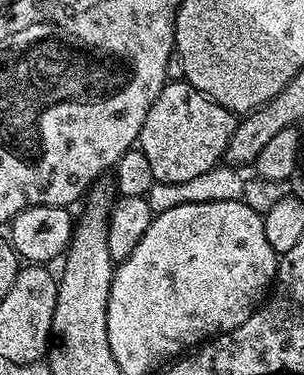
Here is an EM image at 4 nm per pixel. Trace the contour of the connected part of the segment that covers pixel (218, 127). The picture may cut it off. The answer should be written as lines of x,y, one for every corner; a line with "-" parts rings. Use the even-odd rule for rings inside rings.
168,81
157,100
153,100
137,143
149,159
155,181
165,184
181,184
181,180
193,180
193,176
209,172
226,155
237,121
236,115
221,104
206,98
187,81
178,81

